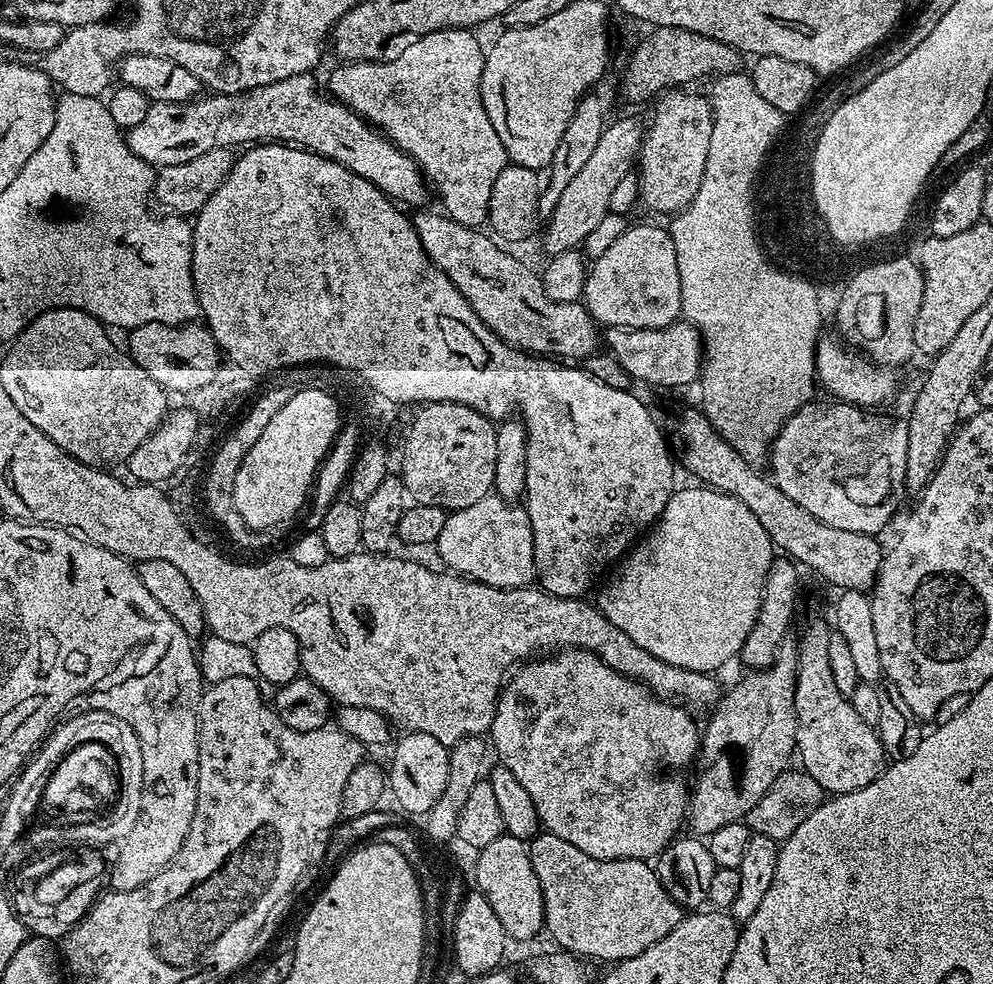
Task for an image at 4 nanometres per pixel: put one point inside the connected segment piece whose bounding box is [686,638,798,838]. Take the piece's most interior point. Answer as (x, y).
(751, 735)

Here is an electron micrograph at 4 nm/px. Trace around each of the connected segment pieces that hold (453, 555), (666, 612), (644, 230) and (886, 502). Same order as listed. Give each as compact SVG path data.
M495 494L474 502L474 506L466 506L462 510L451 513L446 520L446 526L442 526L442 534L438 534L434 551L440 555L440 560L444 563L441 565L445 569L491 588L527 588L537 579L534 534L530 526L528 509Z
M707 486L695 487L677 487L673 491L659 520L648 529L643 539L623 557L616 577L605 586L604 593L601 594L600 600L598 599L598 607L610 623L618 626L618 630L630 634L630 638L634 638L634 642L638 642L638 646L642 646L642 650L654 654L654 658L662 658L662 662L670 662L670 666L712 674L717 671L715 668L722 667L731 656L732 659L739 657L740 648L746 642L746 638L758 618L762 586L774 559L774 545L772 539L766 534L766 530L762 530L758 518L754 518L754 514L750 514L750 510L746 510L746 506L742 506L742 502L738 502L736 496L727 496L725 492L717 492L715 488Z
M652 224L629 226L604 256L591 261L582 300L600 326L665 328L677 323L682 316L682 286L671 231Z
M813 402L803 404L792 415L776 435L770 449L772 460L771 479L782 491L794 498L802 510L810 510L816 520L826 522L826 526L840 524L838 530L864 528L864 512L897 512L892 504L901 507L899 492L905 491L904 463L908 445L907 419L896 416L883 416L883 411L857 408L855 404L843 402Z

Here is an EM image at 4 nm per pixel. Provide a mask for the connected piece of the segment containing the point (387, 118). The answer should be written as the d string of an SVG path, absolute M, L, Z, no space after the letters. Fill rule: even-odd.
M443 28L425 36L419 36L414 42L410 42L410 46L406 46L406 50L402 50L402 54L398 58L393 60L354 60L337 63L337 68L328 76L329 89L327 88L327 91L335 99L345 104L350 111L357 112L373 128L383 132L397 148L401 148L410 158L414 158L414 162L424 173L427 183L434 189L435 195L436 192L440 195L441 206L439 205L439 207L443 209L451 220L467 228L480 228L487 221L494 182L497 181L498 174L502 172L503 168L510 164L506 150L502 146L502 138L498 138L498 130L494 130L494 122L490 122L490 114L486 114L486 106L482 102L480 83L482 82L486 48L485 45L480 45L480 40L475 36L476 34L475 31L466 28Z

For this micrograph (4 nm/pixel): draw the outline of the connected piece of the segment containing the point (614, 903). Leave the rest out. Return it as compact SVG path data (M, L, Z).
M547 830L537 831L536 835L532 837L528 844L528 857L534 866L534 874L538 874L538 882L542 886L544 928L546 932L552 935L552 940L556 943L553 945L559 946L565 952L571 952L573 956L581 958L593 956L596 960L608 960L607 962L629 960L638 954L642 954L642 950L654 946L654 942L666 938L666 934L670 934L670 930L674 930L674 926L678 926L678 922L684 919L686 915L685 909L681 908L678 902L674 902L674 898L670 898L670 894L666 894L662 882L656 876L655 867L647 860L599 860L598 858L590 858L590 854L582 854L582 850L578 850L578 846L570 846L570 842L558 838L558 834Z

